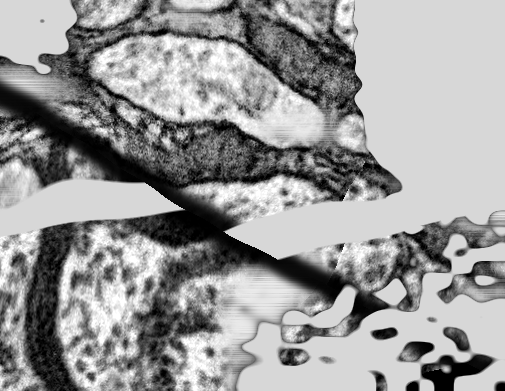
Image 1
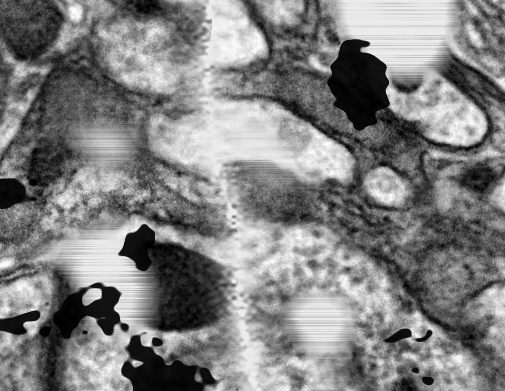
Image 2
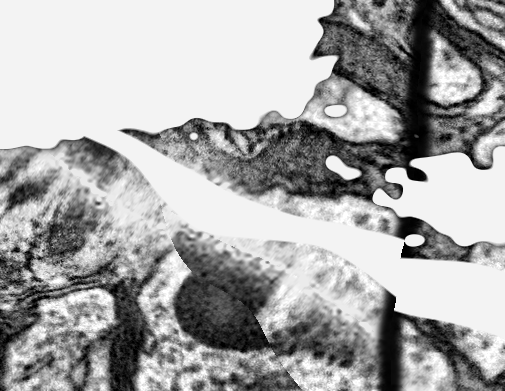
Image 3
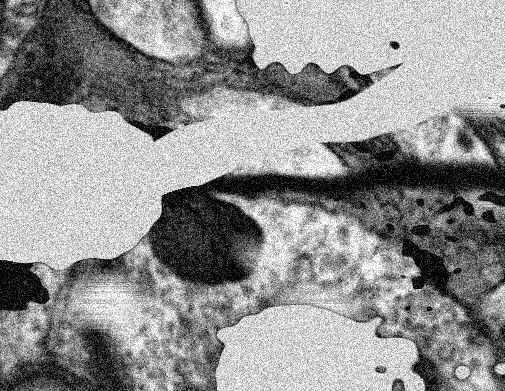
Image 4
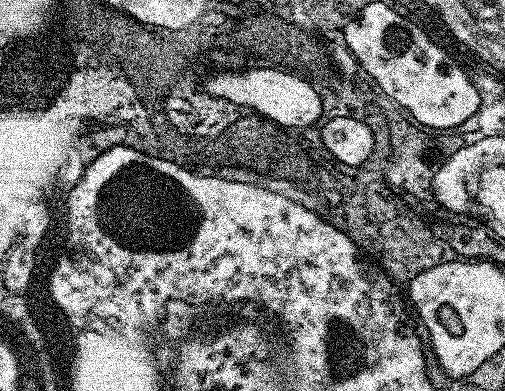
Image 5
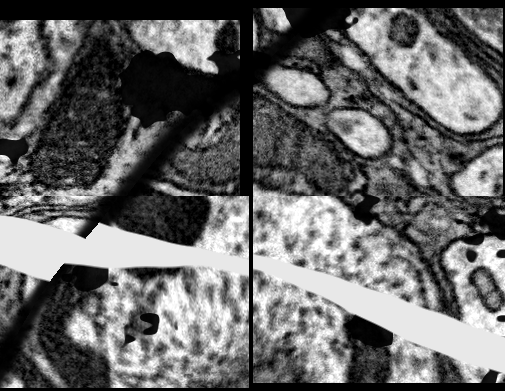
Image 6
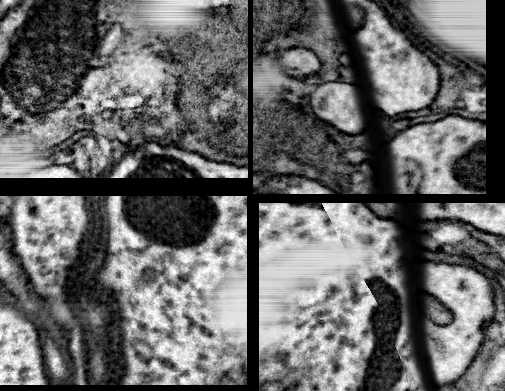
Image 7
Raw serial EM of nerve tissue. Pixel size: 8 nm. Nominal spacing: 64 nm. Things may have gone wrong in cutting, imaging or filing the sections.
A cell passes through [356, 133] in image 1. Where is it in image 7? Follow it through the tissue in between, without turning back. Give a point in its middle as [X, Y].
[345, 106]

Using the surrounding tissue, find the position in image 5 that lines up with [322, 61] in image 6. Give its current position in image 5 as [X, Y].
[314, 67]

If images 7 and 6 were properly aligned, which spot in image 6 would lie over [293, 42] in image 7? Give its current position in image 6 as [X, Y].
[296, 66]

